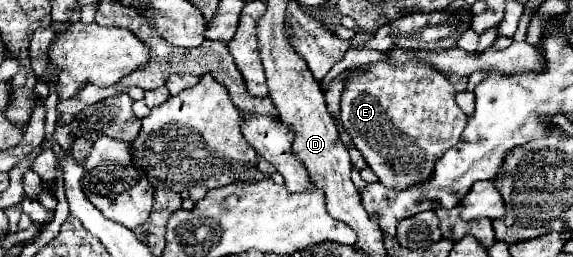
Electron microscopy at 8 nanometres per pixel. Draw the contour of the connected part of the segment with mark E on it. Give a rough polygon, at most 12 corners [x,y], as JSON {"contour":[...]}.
{"contour":[[426,64],[346,80],[340,120],[380,184],[424,184],[468,118]]}

